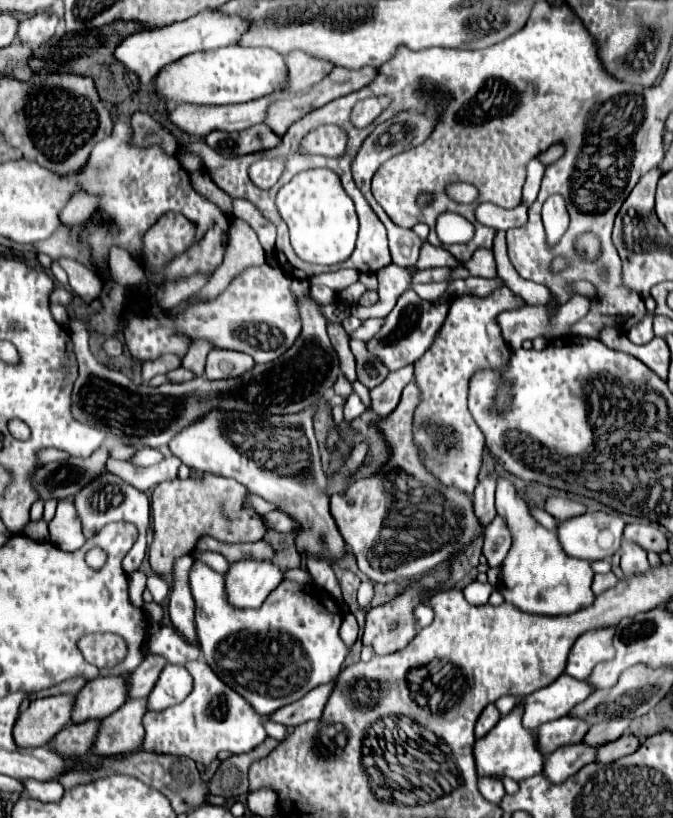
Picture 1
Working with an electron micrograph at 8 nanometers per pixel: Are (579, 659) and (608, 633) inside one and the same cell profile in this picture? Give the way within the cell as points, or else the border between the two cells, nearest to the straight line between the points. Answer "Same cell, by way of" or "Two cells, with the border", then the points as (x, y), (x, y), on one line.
Same cell, by way of (594, 642)

